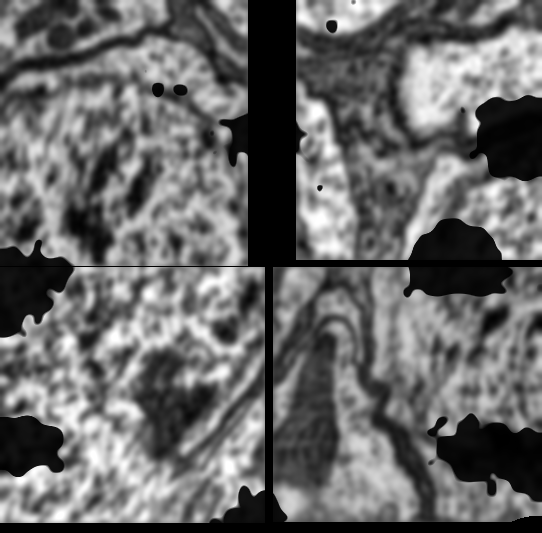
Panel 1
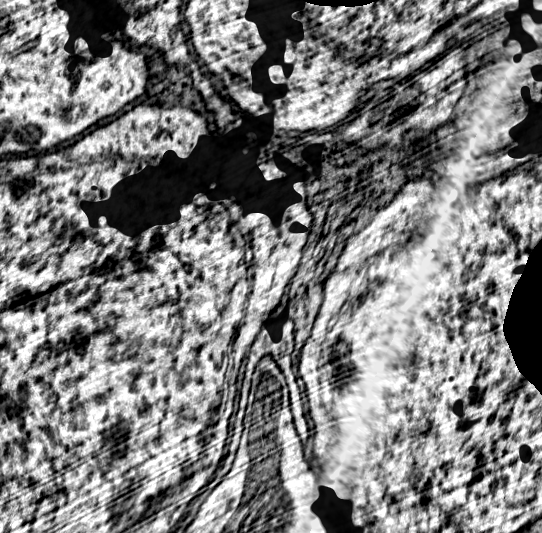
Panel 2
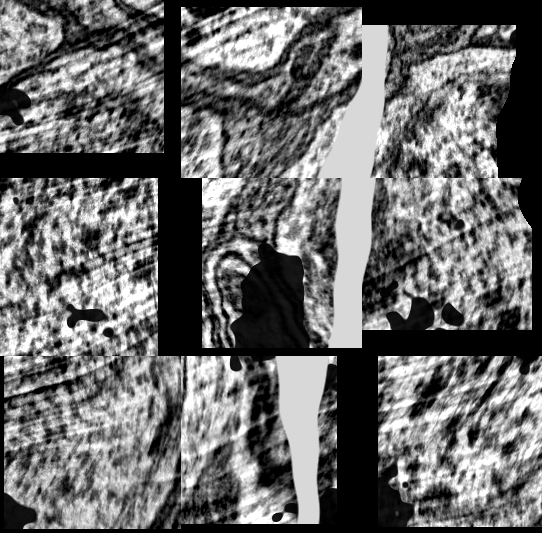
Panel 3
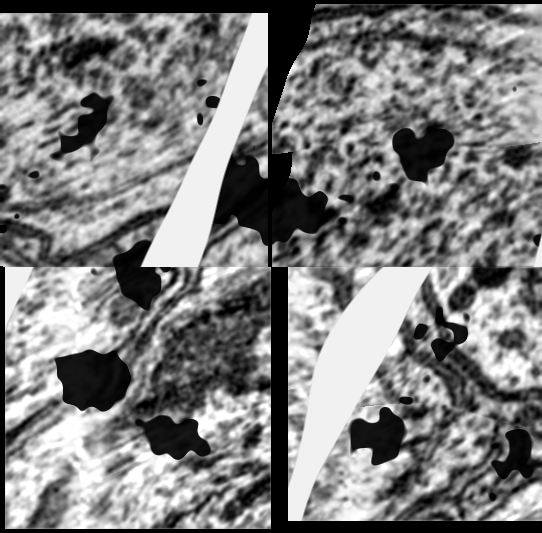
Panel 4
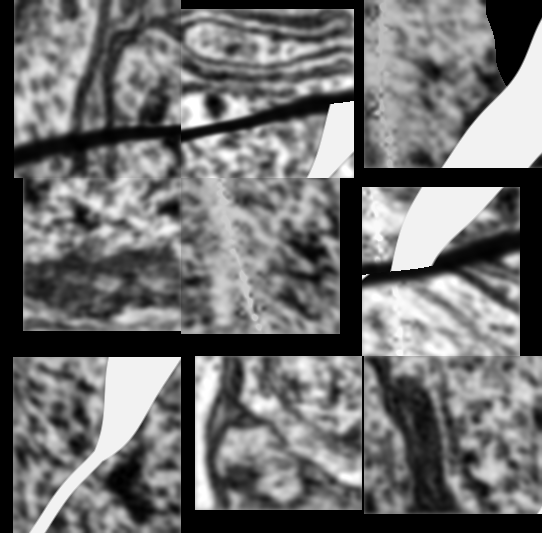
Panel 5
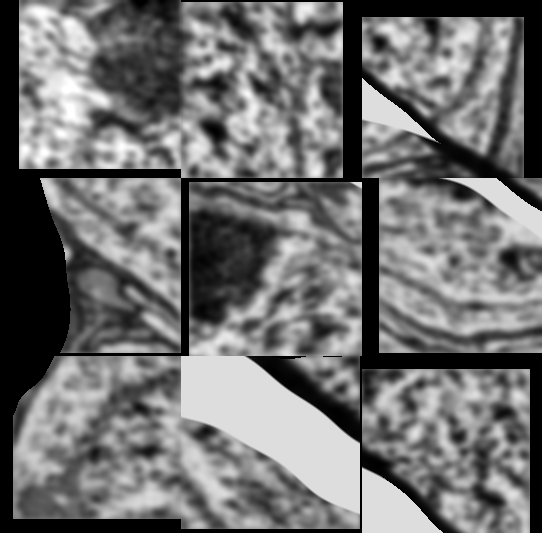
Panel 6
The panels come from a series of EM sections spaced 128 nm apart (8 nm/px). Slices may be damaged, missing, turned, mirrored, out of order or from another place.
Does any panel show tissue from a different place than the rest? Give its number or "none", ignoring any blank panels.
none

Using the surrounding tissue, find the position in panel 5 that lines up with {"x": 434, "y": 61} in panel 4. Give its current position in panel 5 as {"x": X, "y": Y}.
{"x": 469, "y": 414}

